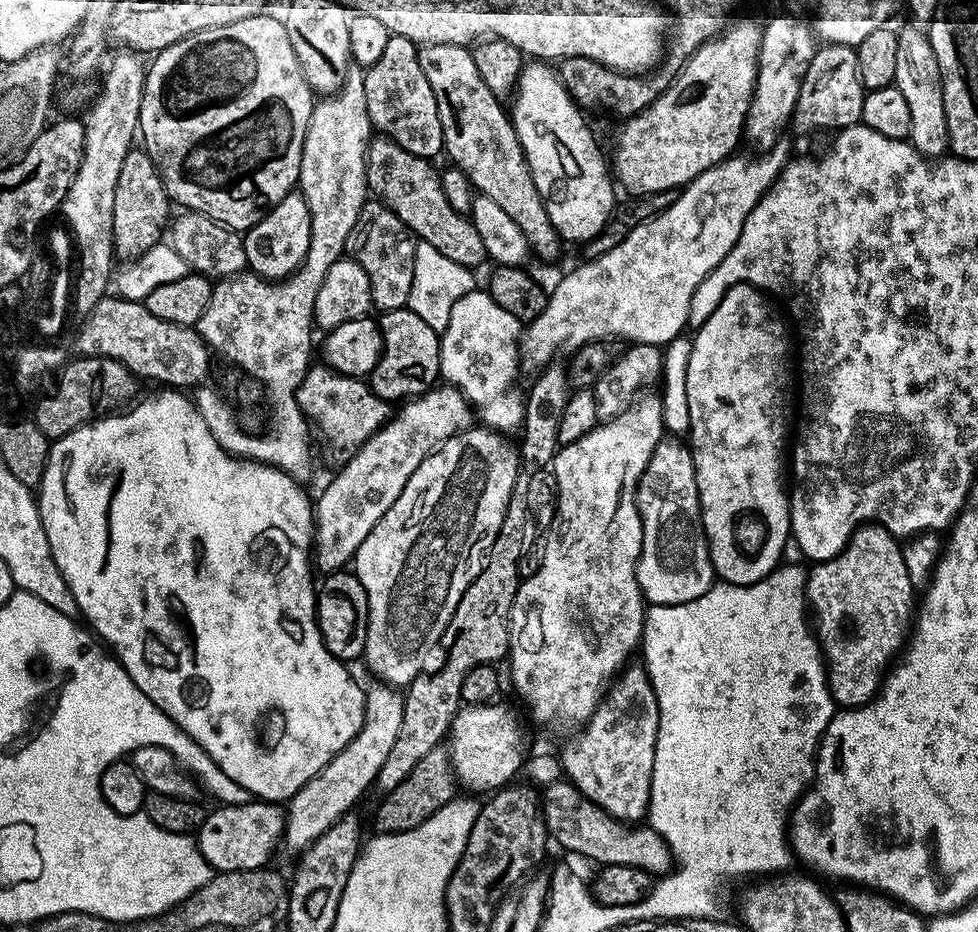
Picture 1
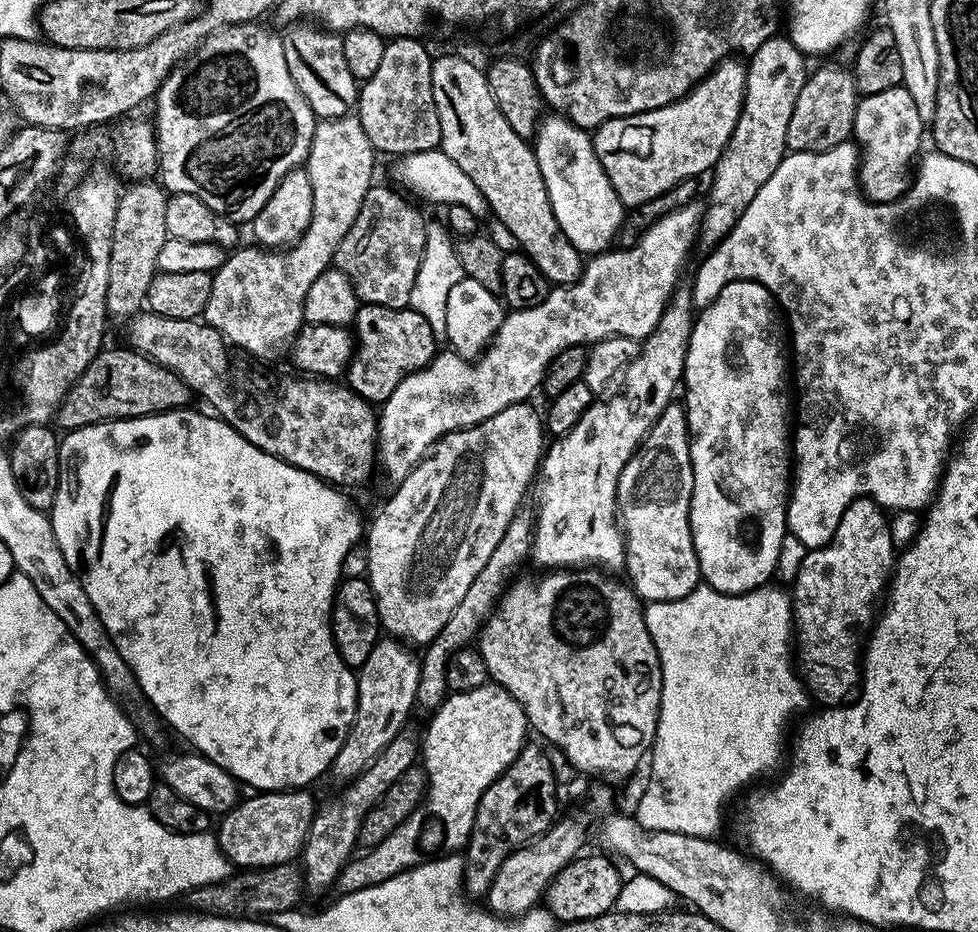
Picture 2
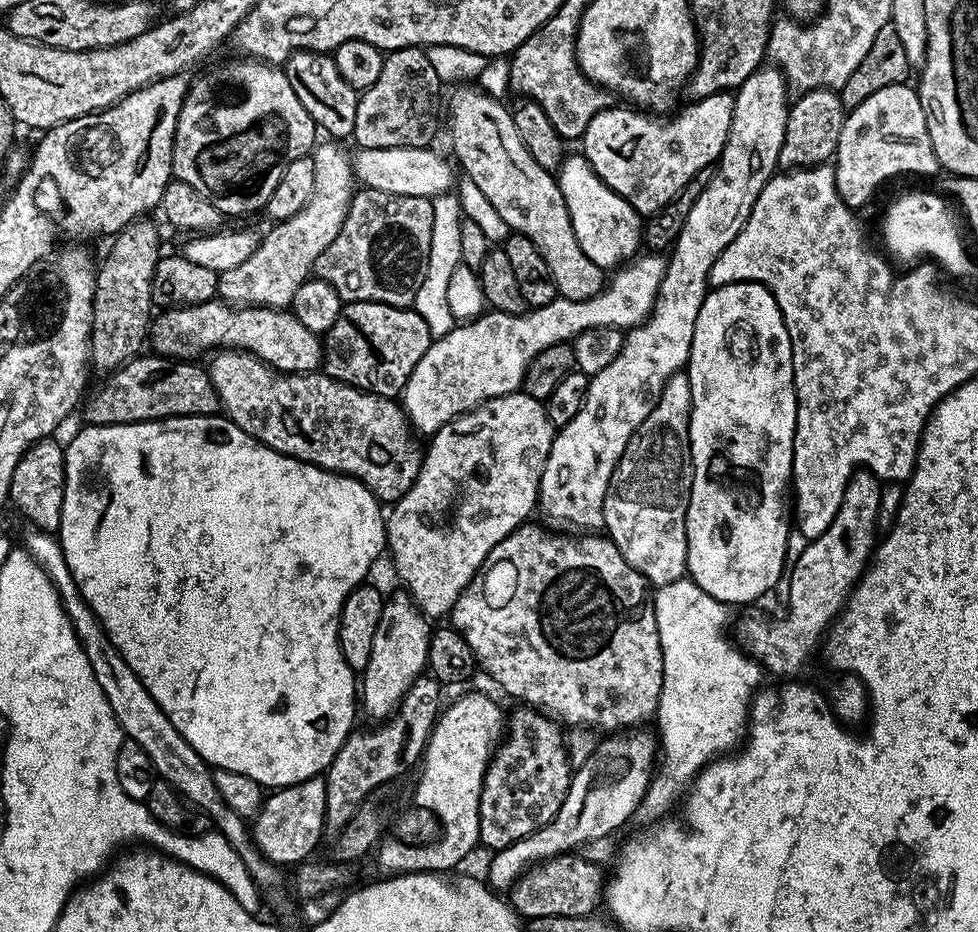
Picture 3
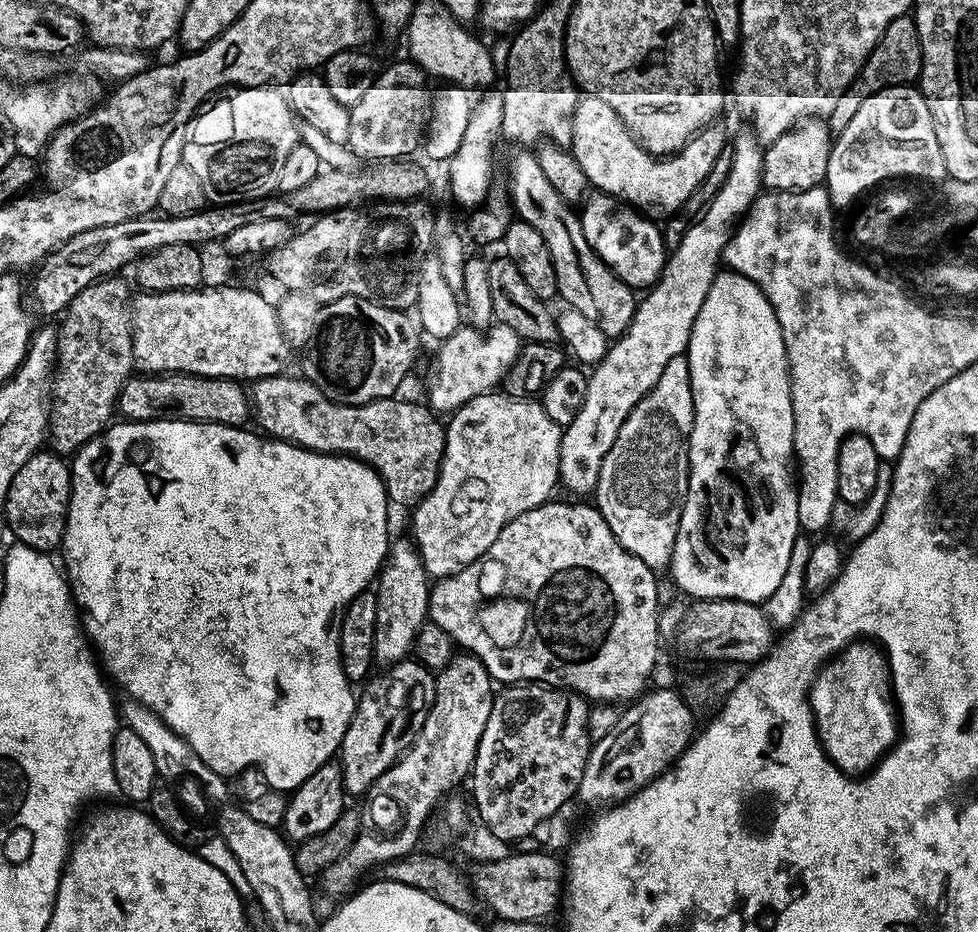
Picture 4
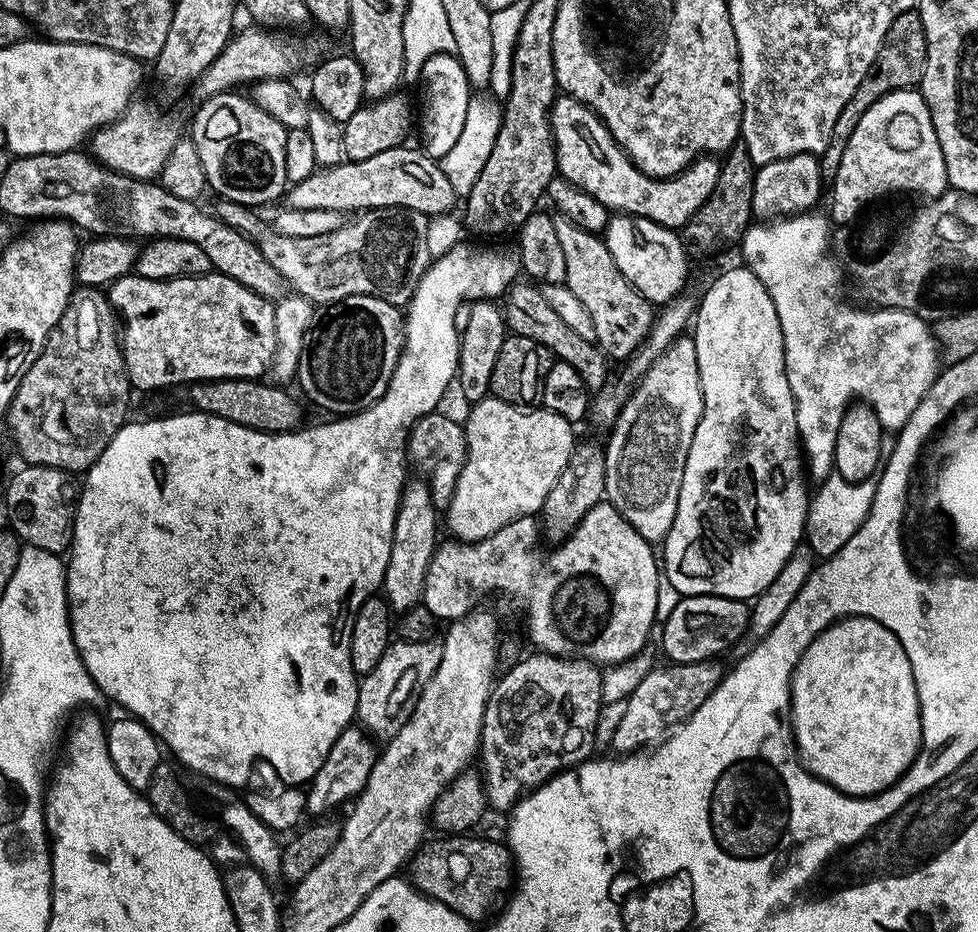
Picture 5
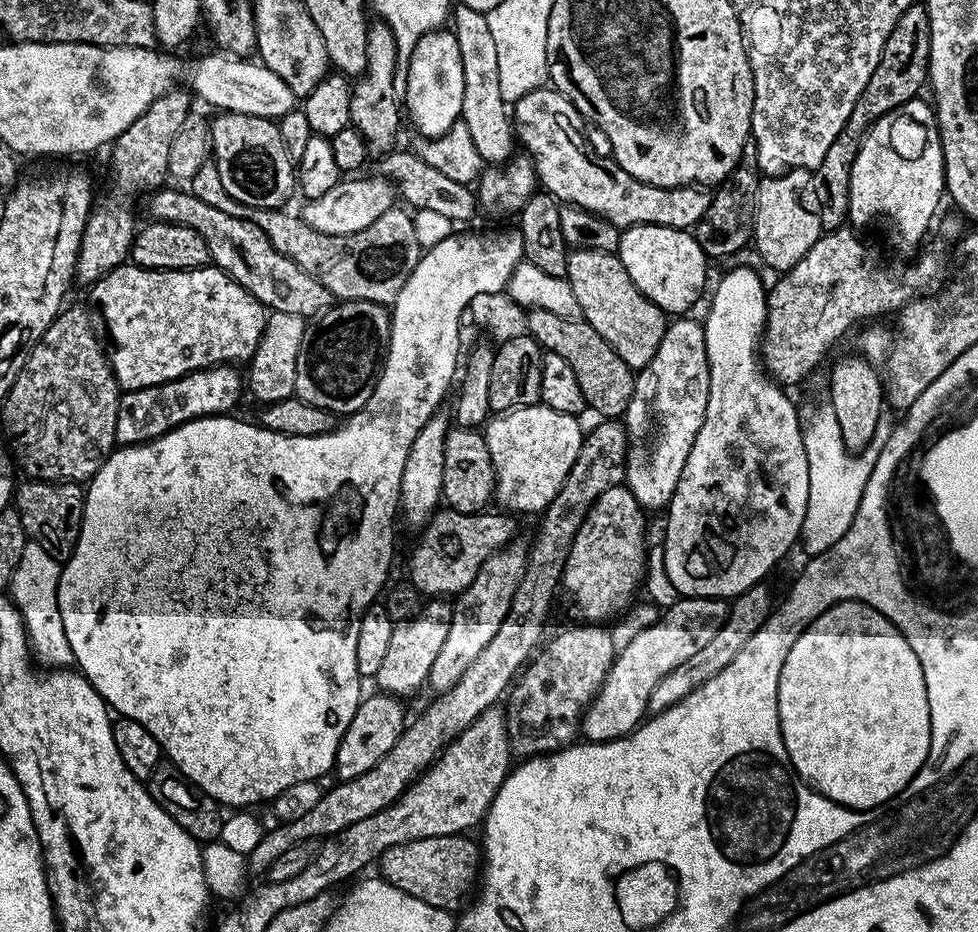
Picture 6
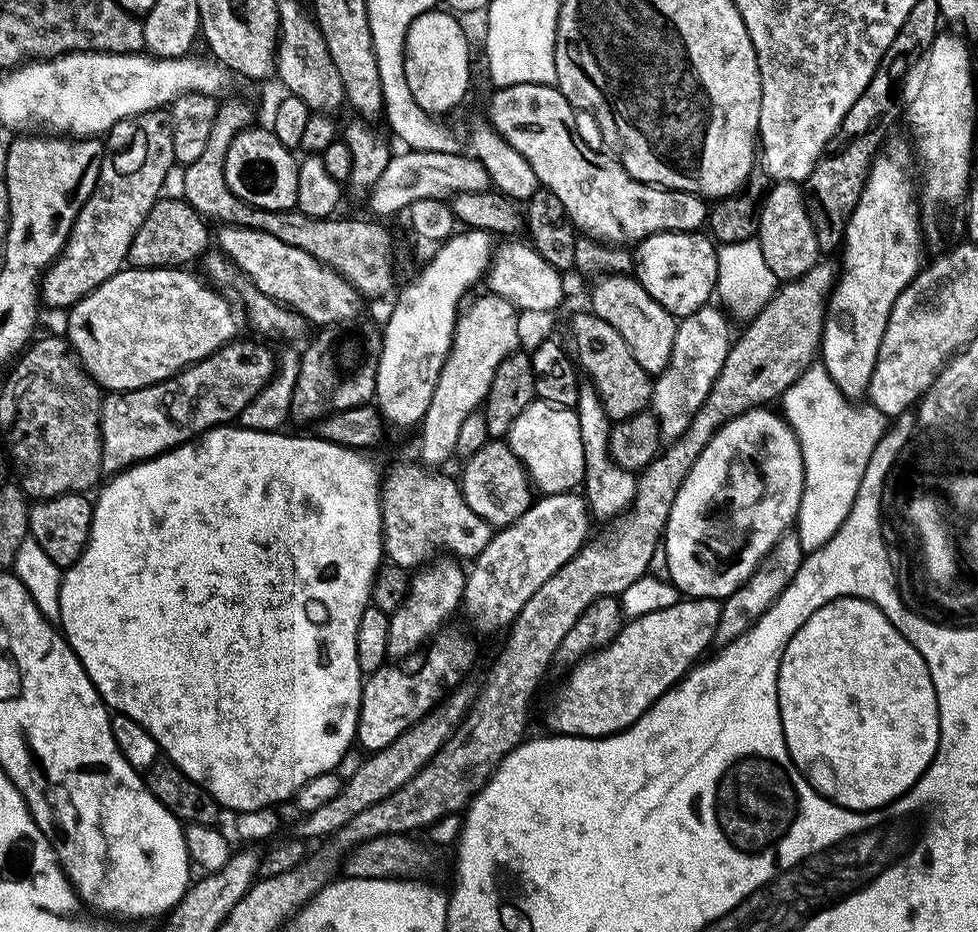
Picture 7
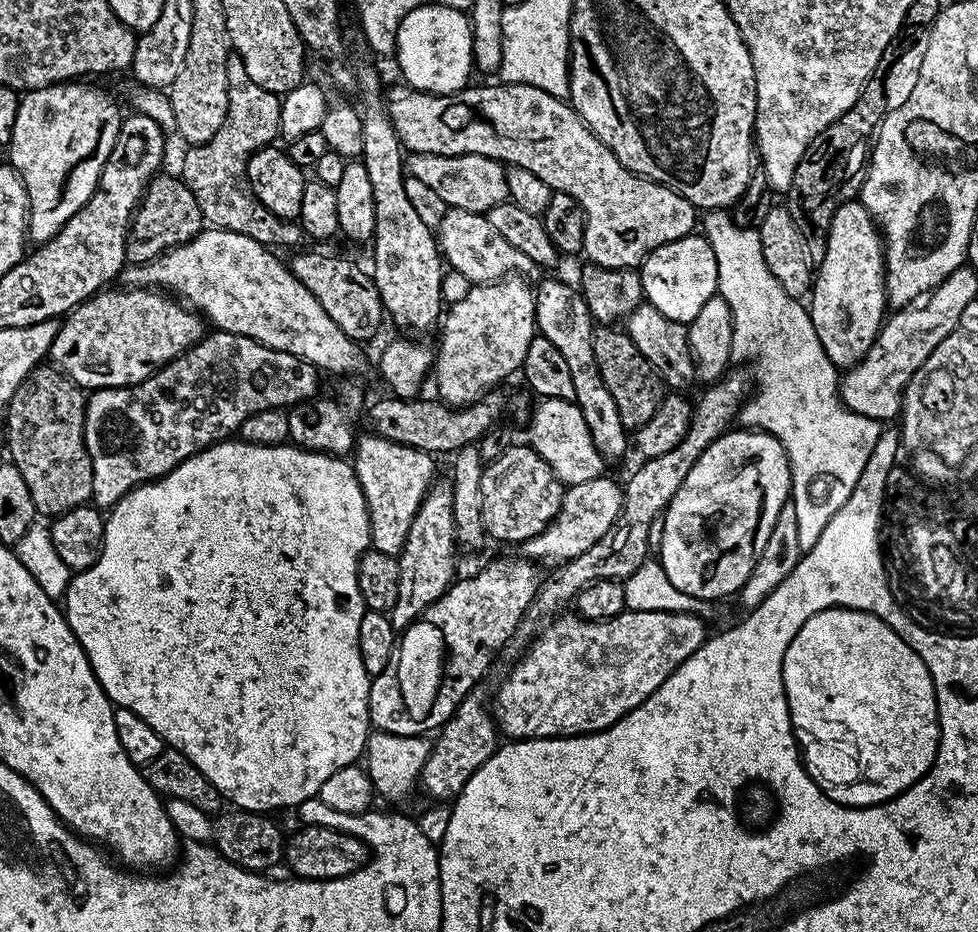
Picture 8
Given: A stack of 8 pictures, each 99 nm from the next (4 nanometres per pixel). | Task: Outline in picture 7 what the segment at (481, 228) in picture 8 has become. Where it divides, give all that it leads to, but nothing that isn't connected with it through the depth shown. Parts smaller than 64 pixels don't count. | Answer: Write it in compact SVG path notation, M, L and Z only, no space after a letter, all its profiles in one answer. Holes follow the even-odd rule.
M508 238L503 241L504 245L495 249L492 263L489 264L486 273L487 291L494 296L501 296L511 302L518 310L524 308L528 312L552 312L564 300L564 280L561 269L550 266L542 254L538 254L532 249L531 243L525 242L520 238Z

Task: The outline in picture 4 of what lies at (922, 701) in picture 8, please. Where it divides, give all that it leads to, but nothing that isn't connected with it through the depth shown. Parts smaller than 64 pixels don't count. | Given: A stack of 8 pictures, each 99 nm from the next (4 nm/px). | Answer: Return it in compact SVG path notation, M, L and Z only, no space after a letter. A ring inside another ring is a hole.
M857 642L848 645L843 652L831 657L825 664L828 665L826 665L824 669L819 669L819 671L816 672L816 680L810 685L810 691L808 693L808 700L812 704L812 716L816 720L816 735L819 736L820 744L823 746L827 756L832 759L834 766L838 766L843 772L849 774L867 773L880 763L880 760L887 752L892 751L892 745L895 744L898 739L898 709L894 703L894 689L890 669L888 667L888 658L875 643Z

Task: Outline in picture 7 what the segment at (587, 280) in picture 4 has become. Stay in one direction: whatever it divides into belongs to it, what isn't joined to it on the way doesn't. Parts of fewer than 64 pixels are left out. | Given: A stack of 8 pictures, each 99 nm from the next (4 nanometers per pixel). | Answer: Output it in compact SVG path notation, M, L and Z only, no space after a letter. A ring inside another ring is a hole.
M635 275L601 276L593 284L596 285L592 288L592 315L602 318L602 322L610 322L610 326L622 334L626 346L630 346L634 358L638 358L638 366L642 366L642 370L650 374L663 372L674 346L677 317L670 315L660 303L650 298Z

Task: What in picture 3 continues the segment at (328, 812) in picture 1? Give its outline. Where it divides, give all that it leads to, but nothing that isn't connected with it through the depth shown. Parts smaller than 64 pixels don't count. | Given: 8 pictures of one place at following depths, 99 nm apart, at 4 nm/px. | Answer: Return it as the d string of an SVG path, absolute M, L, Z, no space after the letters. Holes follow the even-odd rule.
M403 590L389 595L384 602L382 618L378 618L378 630L374 630L374 643L370 650L370 662L366 662L362 675L358 680L358 696L362 701L362 712L372 722L383 722L396 711L400 699L410 690L410 686L428 668L428 641L430 639L429 617L425 616L415 604L412 597Z

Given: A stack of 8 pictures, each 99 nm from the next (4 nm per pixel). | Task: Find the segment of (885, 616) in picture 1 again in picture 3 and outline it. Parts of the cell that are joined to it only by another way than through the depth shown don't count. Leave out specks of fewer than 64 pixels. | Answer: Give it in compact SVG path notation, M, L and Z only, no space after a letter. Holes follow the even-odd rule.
M857 470L848 480L846 490L842 494L842 502L838 506L838 514L834 514L834 522L826 526L826 530L818 538L807 541L804 549L796 556L796 568L800 573L796 576L796 593L788 600L788 613L781 620L768 620L762 613L756 612L753 616L744 616L740 621L735 621L734 640L743 651L747 652L757 664L768 668L776 678L796 678L800 671L812 660L812 655L818 652L826 633L848 603L852 589L856 587L864 570L868 566L872 553L878 543L877 520L880 516L880 500L882 481L873 472Z

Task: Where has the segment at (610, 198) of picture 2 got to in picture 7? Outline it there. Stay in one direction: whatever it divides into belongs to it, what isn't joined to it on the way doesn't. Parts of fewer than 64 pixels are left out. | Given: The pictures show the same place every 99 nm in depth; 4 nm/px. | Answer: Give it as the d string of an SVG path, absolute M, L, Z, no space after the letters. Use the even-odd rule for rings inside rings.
M700 230L659 232L635 245L634 275L652 300L660 303L670 315L683 318L713 299L718 274L716 250L717 245Z

